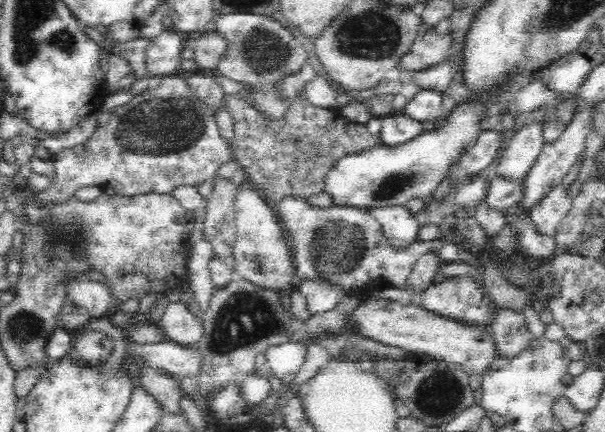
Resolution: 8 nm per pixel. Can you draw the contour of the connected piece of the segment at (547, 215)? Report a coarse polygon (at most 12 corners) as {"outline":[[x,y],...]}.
{"outline":[[559,182],[533,206],[541,234],[554,238],[572,199]]}

